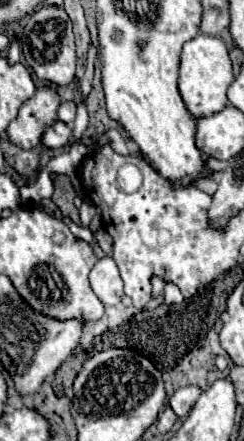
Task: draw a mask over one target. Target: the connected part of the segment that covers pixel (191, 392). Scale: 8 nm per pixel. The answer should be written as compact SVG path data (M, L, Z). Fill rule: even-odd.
M189 385L189 387L177 389L177 391L169 397L169 405L173 407L173 413L177 415L177 419L183 419L183 417L189 413L189 409L191 409L193 403L199 399L199 395L201 395L201 389Z

